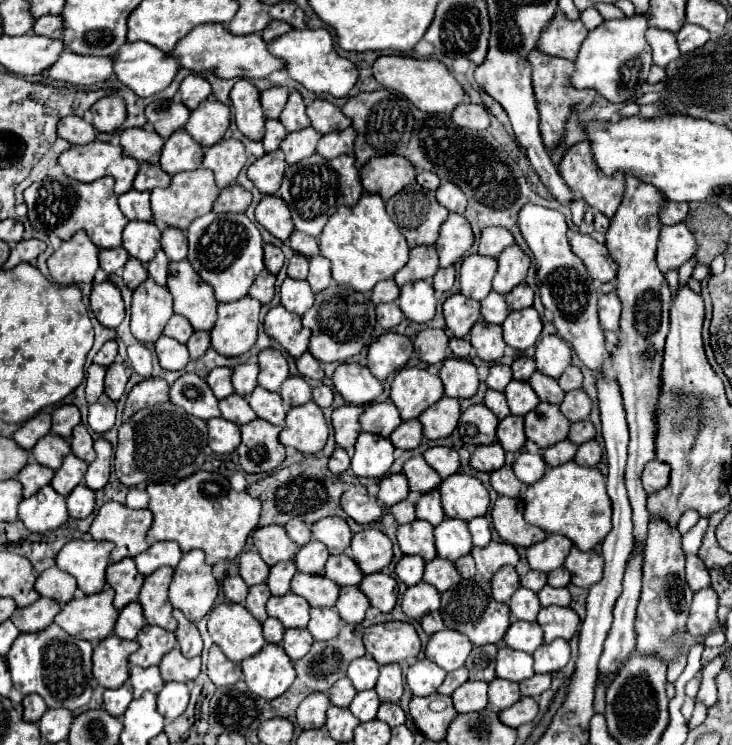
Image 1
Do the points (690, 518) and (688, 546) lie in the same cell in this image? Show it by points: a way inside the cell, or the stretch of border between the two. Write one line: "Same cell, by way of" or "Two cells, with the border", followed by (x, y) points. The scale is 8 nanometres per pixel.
Two cells, with the border (681, 535), (687, 534), (690, 531), (690, 528), (692, 528), (692, 526), (695, 526), (696, 522), (698, 522), (698, 520), (701, 517)

